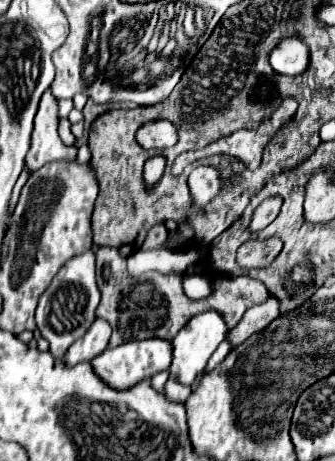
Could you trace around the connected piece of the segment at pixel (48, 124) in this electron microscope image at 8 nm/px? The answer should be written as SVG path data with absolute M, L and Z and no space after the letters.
M47 89L39 101L31 149L27 153L27 167L31 167L31 173L53 161L77 159L77 147L63 145L57 129L59 129L59 107L51 89Z

